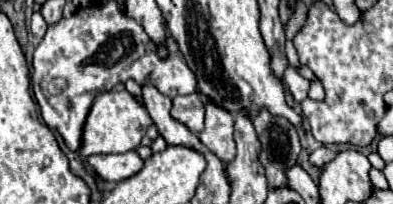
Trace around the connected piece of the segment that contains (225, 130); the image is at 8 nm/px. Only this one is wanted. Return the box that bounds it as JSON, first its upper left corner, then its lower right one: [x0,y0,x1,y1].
[199,103,235,163]

